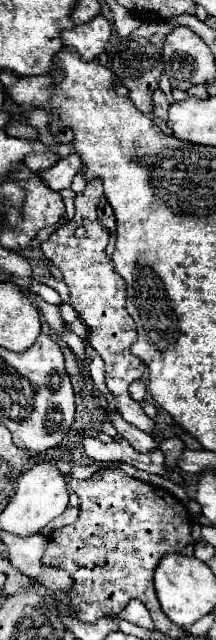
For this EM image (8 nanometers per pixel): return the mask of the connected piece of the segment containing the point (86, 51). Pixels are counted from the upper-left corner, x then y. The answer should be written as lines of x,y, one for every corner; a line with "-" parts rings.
95,16
93,20
73,26
71,30
63,32
61,40
63,46
73,46
85,62
95,60
97,54
105,50
105,42
111,36
111,24
105,16

